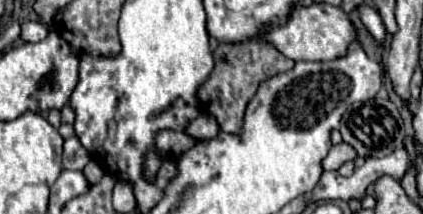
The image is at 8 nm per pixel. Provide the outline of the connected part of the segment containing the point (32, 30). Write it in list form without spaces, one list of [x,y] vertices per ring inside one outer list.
[[[24,22],[22,24],[22,40],[26,42],[40,42],[52,32],[50,24],[44,22]]]

